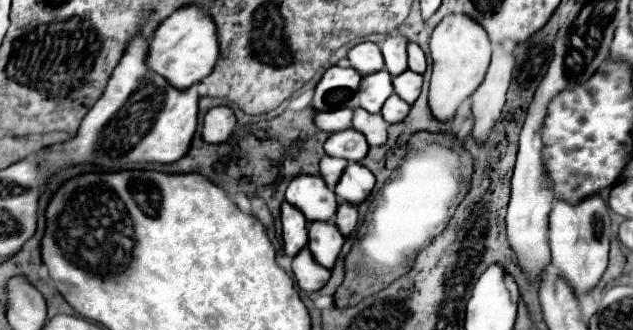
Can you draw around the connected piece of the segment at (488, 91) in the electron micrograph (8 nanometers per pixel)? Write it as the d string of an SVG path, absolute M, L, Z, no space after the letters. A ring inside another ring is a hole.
M503 46L493 52L485 80L471 96L471 102L473 102L471 106L475 114L473 138L477 142L487 140L489 130L495 126L495 122L501 116L501 108L505 104L505 92L509 88L513 68L515 68L513 46Z

